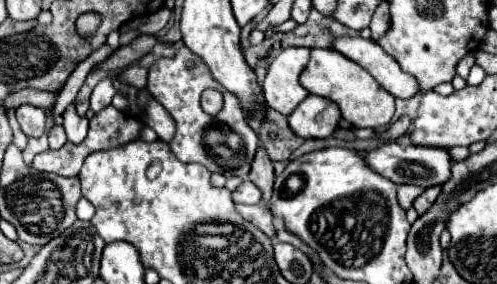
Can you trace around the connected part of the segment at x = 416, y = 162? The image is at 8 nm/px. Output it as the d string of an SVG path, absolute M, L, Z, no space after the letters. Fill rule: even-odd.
M397 141L383 143L373 151L367 151L363 155L365 163L377 171L379 175L391 179L393 183L413 183L419 187L431 187L431 185L443 185L451 177L451 157L447 149L431 149L431 147L419 147L419 145L399 145Z

